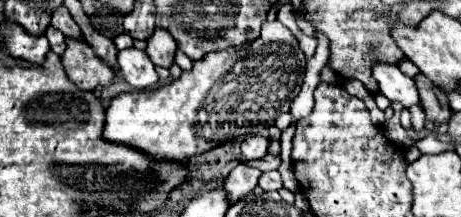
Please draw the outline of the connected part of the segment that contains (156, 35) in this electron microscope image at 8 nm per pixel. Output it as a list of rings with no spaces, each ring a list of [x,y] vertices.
[[[155,28],[153,34],[147,38],[147,54],[155,66],[169,68],[173,64],[175,50],[177,50],[177,42],[163,28]]]

